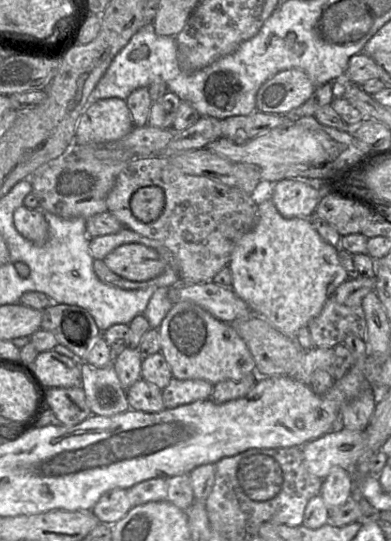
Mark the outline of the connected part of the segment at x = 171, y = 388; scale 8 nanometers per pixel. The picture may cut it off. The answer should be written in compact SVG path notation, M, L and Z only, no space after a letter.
M173 377L162 389L165 408L175 408L197 400L207 400L212 395L213 386L202 379L179 380Z

